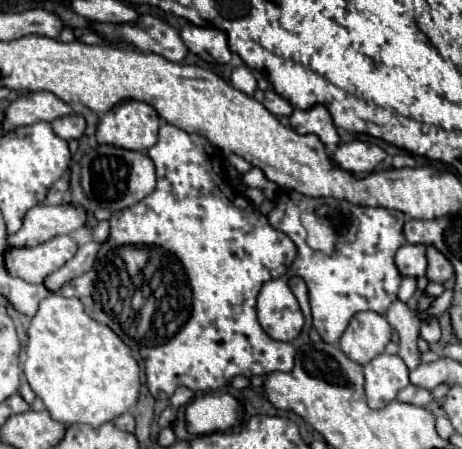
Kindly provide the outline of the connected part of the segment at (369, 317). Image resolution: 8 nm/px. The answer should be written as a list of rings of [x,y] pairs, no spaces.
[[[365,311],[351,319],[339,345],[349,359],[365,365],[373,357],[381,355],[389,341],[391,327],[387,319],[375,311]]]

